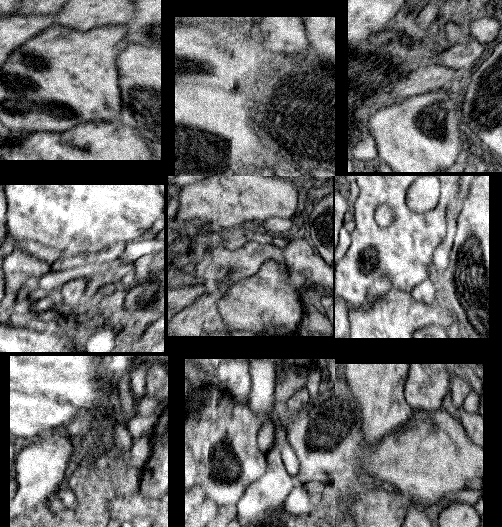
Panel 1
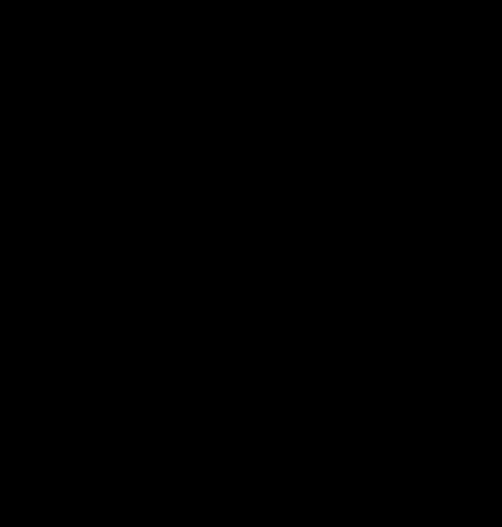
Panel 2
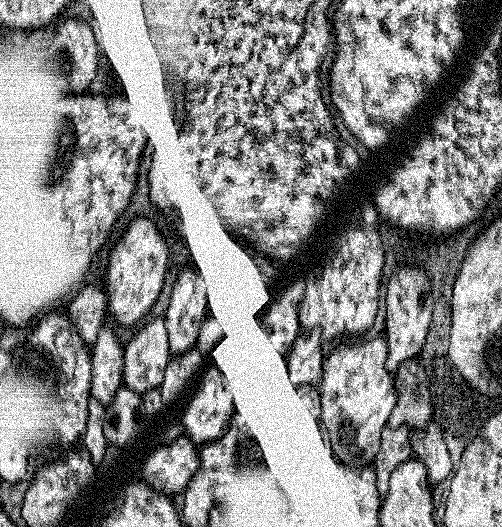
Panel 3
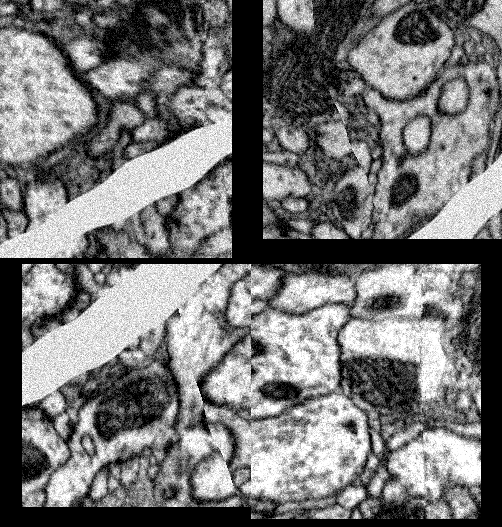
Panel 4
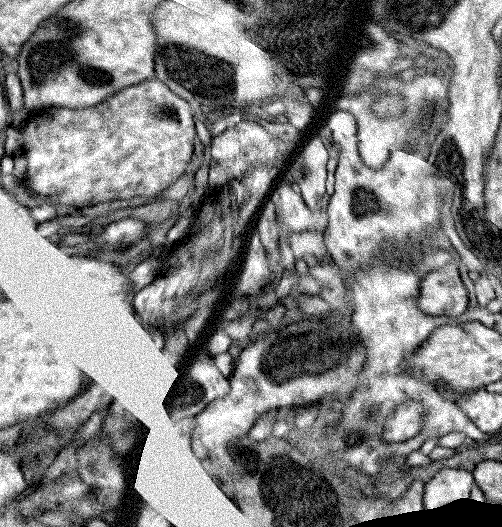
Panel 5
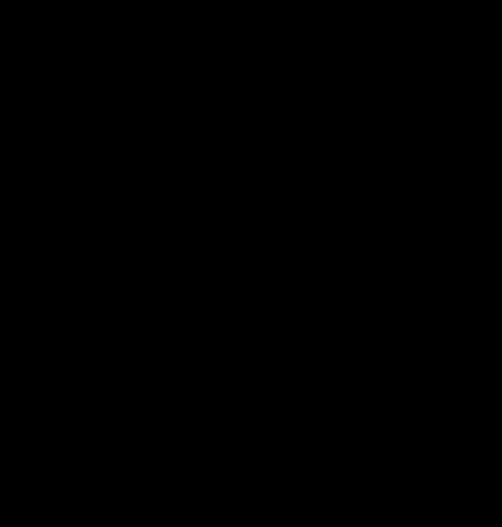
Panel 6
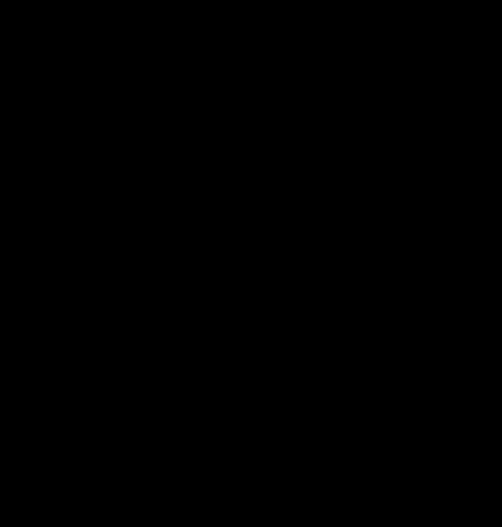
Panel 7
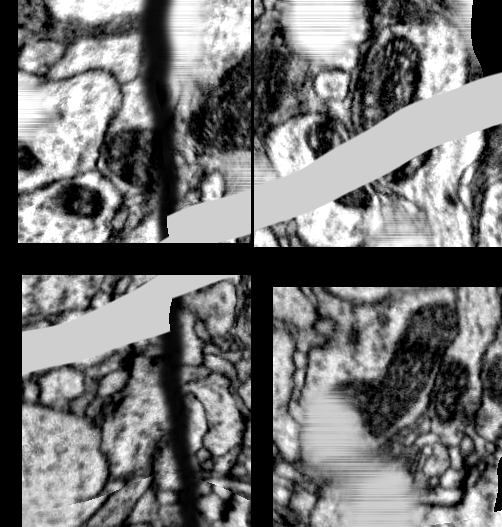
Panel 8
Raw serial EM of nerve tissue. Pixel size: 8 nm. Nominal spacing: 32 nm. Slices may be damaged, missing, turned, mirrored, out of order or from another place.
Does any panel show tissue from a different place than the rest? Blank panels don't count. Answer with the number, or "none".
3

